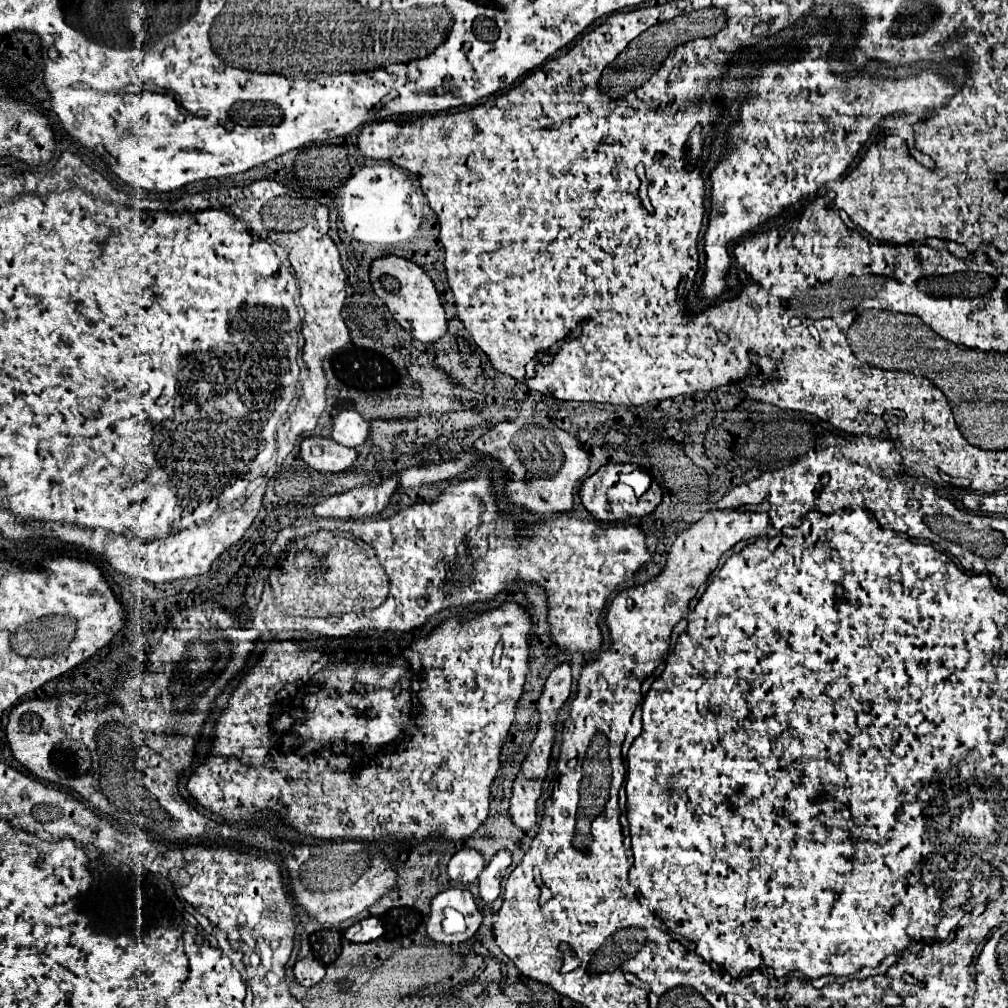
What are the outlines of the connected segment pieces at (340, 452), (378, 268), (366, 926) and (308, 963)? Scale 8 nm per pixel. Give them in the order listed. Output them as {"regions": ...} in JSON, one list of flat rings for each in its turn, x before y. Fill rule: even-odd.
{"regions":[[[310,436,300,444,300,458,318,472,342,472,356,460,356,450,342,446,332,438]],[[382,256,370,262,370,282,376,290,376,294,384,300,384,304,390,308,392,316,398,320,398,324,412,334,412,338,422,340,422,342,436,342,438,338,442,338,446,334,446,316,444,316,444,308,440,304,440,296,434,286,434,282,430,280,430,276,420,266,416,266,414,262,400,258,400,256],[382,276,394,276,400,282,400,290,388,292,382,288,380,278]],[[376,916,364,918,364,920,356,922,354,926,350,926,344,934,350,942,372,942,384,934,384,926,382,926,382,920]],[[302,958,294,966,294,976,302,986,310,988,324,978,324,964,316,958]]]}

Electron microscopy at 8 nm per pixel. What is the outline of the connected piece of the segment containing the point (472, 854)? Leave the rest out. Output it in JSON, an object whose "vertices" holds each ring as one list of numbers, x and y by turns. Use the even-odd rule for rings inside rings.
{"vertices":[[462,848,458,850,448,864,448,876,454,882,462,882,462,884,472,884,480,872,484,870,486,862,484,856,474,850,474,848]]}

